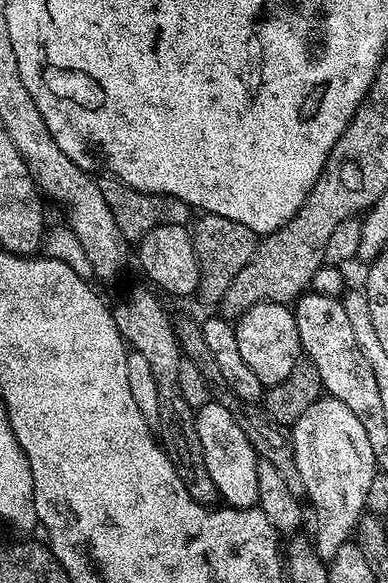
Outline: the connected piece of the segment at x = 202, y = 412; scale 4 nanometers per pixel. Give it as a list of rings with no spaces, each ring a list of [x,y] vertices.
[[[186,358],[181,360],[177,385],[182,398],[185,398],[191,408],[198,410],[195,412],[196,430],[201,441],[202,453],[205,455],[206,470],[218,488],[220,499],[228,507],[235,509],[254,507],[259,499],[257,490],[259,456],[249,442],[248,436],[241,430],[237,418],[232,412],[225,410],[225,406],[212,402],[209,382],[205,382],[205,374],[197,370],[193,361]]]

